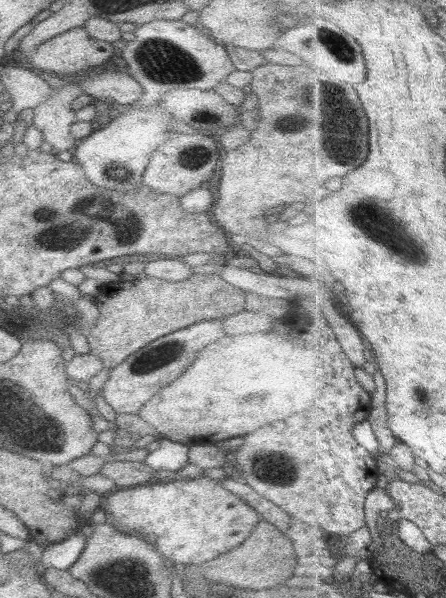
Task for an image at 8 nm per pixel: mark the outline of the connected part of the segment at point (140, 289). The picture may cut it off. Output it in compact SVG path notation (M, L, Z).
M217 273L215 274L191 274L187 279L179 283L169 283L169 281L160 280L151 276L141 280L109 282L102 284L98 294L92 298L99 309L99 319L91 333L87 335L89 353L100 359L100 363L105 368L115 368L122 363L125 357L142 348L143 345L151 343L155 337L167 335L175 329L183 329L191 323L207 321L207 319L217 319L217 317L227 317L243 309L243 293L235 289L229 283L225 283Z

